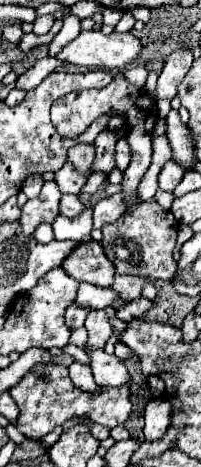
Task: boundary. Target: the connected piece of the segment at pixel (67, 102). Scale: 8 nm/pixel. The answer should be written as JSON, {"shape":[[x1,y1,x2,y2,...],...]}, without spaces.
{"shape":[[116,76,106,88,100,90,78,90,78,92,70,92,62,98,58,98,52,104,52,124,56,126,58,134,64,138,78,138,90,124,92,124,100,114,112,112,112,114,122,114,126,118,126,124,130,124,128,128,128,142,132,148,132,160,128,170,124,172,124,178,120,182,122,186,122,194,124,194,124,202,128,208,134,208,140,204,140,198,136,198,138,194,138,182,142,180,144,172,150,166,150,158,152,158,152,130,158,118,156,106,154,102,148,98,146,92,138,90,136,86,132,86,124,76]]}

